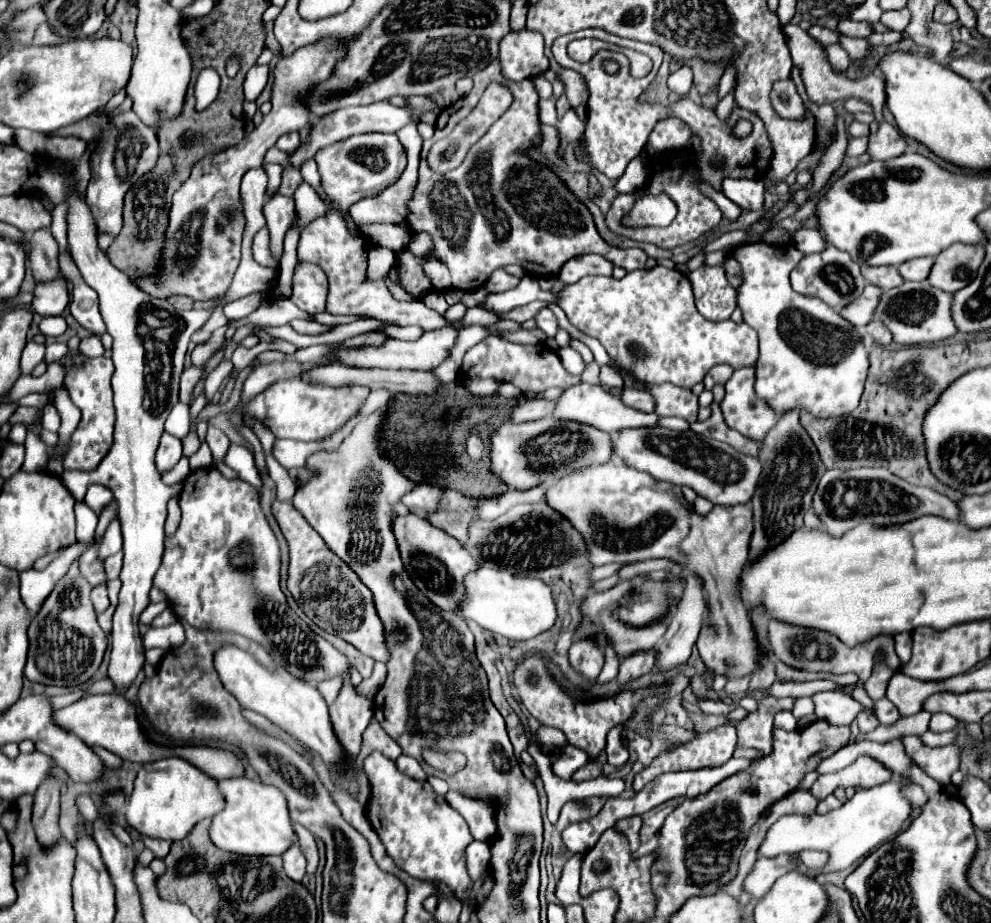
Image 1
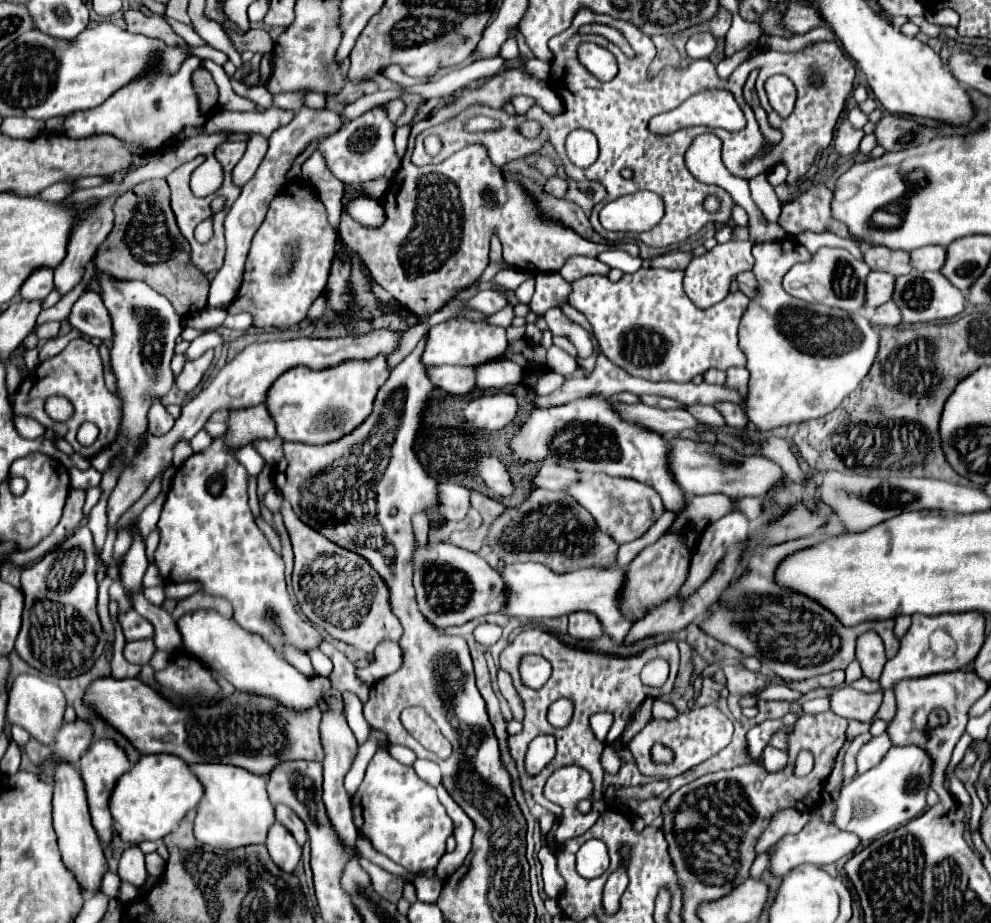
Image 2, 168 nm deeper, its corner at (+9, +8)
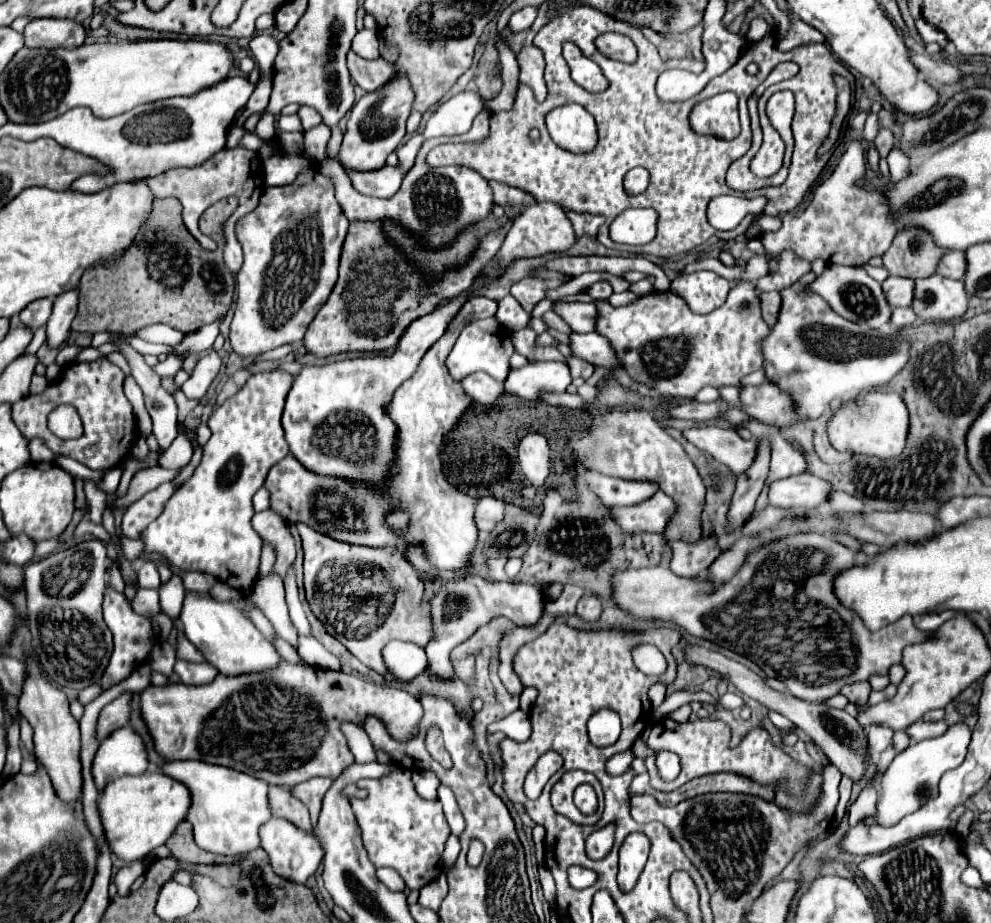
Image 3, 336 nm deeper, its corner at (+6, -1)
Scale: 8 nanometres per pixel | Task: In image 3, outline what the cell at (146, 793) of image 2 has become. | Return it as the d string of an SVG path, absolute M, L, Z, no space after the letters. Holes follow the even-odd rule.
M144 772L134 778L110 782L98 800L108 846L124 862L142 860L152 848L166 844L174 828L186 818L190 802L190 790L164 772Z

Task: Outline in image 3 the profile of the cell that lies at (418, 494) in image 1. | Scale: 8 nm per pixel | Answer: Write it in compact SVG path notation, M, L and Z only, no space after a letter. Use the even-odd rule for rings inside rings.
M492 496L478 498L476 506L474 506L474 522L476 522L478 530L492 532L494 526L504 516L504 506L506 506L506 502L498 500L498 498L492 498Z

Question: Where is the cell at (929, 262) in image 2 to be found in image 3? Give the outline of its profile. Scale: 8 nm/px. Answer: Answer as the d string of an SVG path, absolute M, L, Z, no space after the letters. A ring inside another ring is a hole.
M946 252L936 266L936 274L946 276L946 278L954 278L954 280L962 280L964 270L966 270L964 252Z

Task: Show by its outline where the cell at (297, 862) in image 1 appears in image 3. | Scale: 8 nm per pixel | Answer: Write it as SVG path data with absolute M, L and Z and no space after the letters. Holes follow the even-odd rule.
M270 818L266 822L266 826L260 828L260 838L262 838L262 848L270 856L270 864L274 868L274 872L278 872L278 876L282 876L286 880L304 884L306 878L316 872L316 868L322 860L322 848L318 848L318 840L314 838L314 834L306 834L300 828L294 828L294 824L290 824L288 820Z

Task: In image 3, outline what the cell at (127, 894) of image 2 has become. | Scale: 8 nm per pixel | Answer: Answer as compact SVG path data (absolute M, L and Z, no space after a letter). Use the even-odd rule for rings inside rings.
M142 860L140 862L130 862L126 864L124 868L120 868L114 876L114 884L118 888L118 896L128 896L130 894L130 886L134 884L134 880L144 874L144 868L142 868Z

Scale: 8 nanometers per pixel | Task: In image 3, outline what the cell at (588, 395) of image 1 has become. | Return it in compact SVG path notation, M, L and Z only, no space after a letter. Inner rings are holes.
M702 426L686 428L682 436L702 452L712 454L714 460L728 466L734 474L742 474L754 460L756 440L742 440L736 430Z

